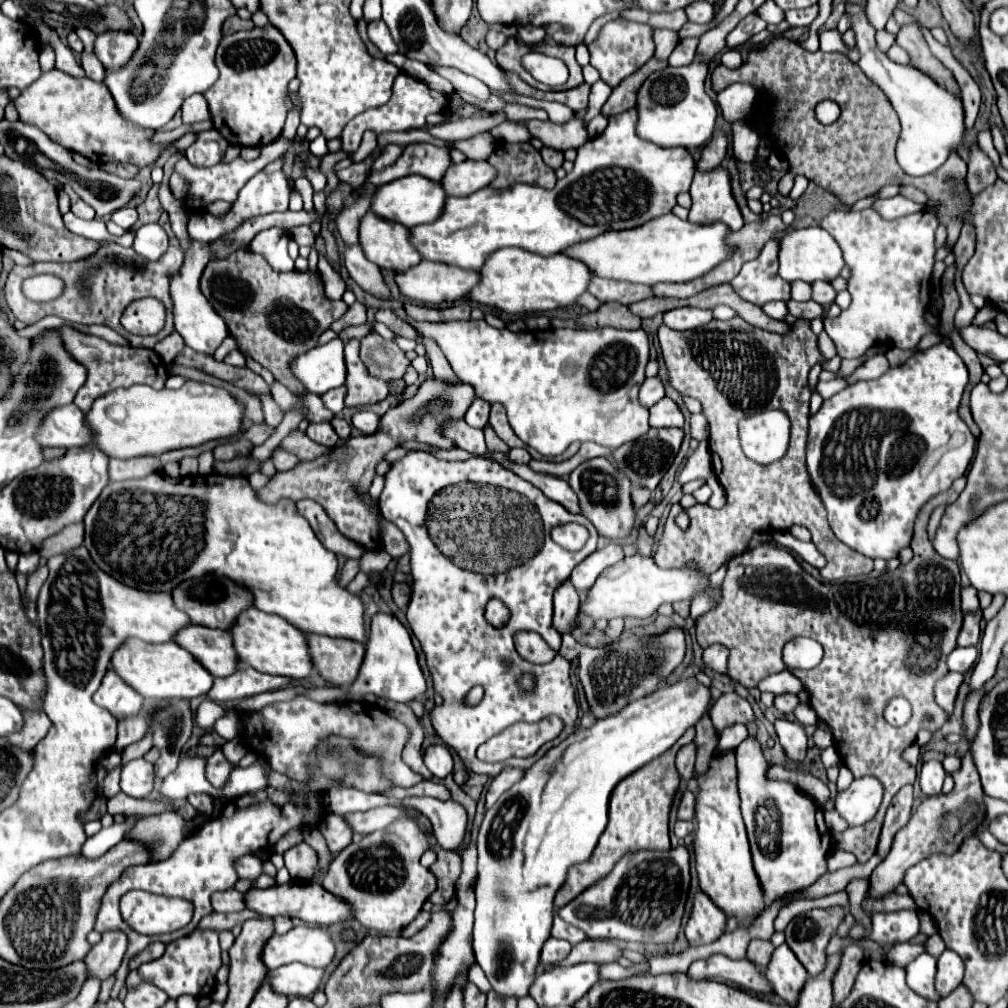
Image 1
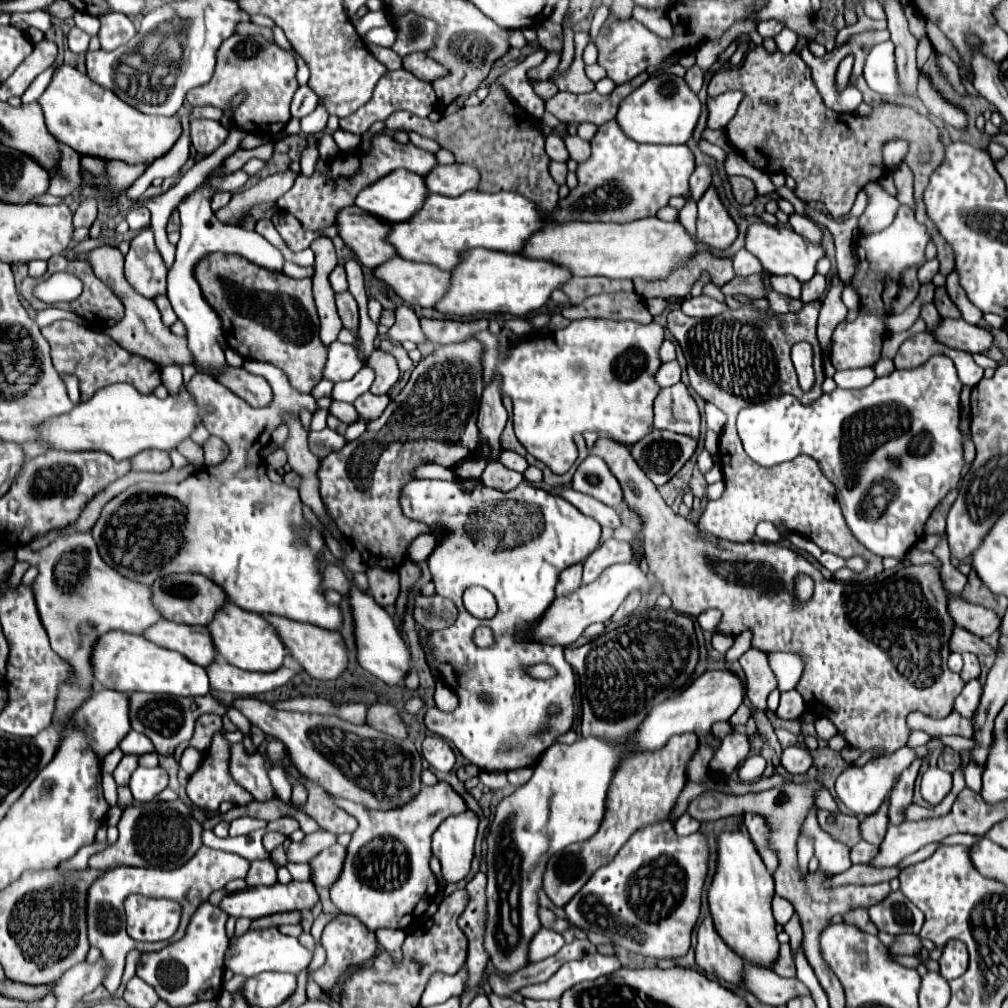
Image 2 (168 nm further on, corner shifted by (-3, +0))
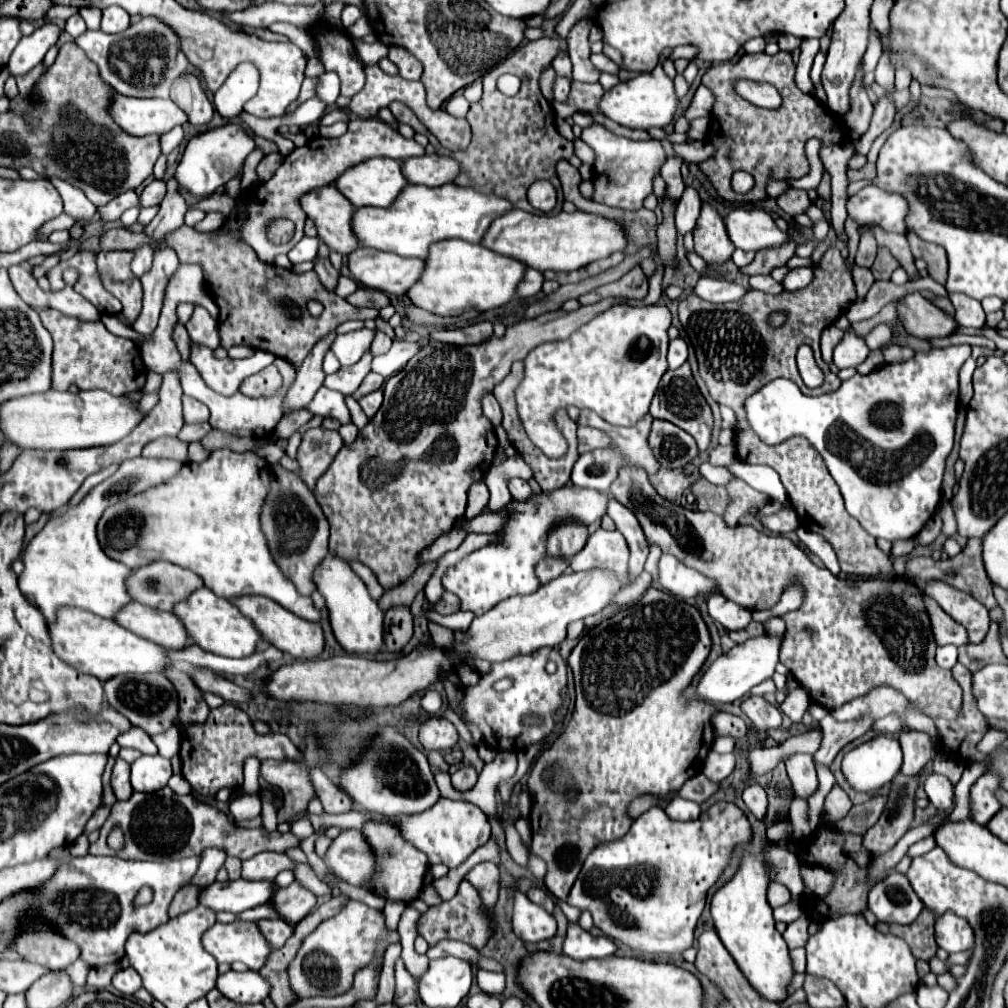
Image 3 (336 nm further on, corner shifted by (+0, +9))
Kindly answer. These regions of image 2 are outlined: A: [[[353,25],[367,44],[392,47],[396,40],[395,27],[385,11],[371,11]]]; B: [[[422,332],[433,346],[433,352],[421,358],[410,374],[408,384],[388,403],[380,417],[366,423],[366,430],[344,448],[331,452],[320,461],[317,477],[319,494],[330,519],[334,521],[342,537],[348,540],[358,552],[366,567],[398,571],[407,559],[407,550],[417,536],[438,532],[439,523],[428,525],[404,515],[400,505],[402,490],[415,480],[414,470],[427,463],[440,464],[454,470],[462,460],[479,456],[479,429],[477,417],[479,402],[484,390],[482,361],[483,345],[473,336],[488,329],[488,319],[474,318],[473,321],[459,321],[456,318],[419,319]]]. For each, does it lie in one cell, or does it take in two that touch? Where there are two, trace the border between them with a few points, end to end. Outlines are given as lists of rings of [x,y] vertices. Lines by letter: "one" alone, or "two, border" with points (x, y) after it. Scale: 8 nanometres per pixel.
A: two, border (391, 24), (372, 27), (363, 37)
B: two, border (472, 338), (452, 343), (433, 346)

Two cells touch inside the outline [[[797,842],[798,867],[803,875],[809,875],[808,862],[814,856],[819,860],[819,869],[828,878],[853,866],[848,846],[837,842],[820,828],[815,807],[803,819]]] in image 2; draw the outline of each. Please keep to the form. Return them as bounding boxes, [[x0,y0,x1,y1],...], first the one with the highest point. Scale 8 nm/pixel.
[[799,807,853,878],[797,833,815,875]]

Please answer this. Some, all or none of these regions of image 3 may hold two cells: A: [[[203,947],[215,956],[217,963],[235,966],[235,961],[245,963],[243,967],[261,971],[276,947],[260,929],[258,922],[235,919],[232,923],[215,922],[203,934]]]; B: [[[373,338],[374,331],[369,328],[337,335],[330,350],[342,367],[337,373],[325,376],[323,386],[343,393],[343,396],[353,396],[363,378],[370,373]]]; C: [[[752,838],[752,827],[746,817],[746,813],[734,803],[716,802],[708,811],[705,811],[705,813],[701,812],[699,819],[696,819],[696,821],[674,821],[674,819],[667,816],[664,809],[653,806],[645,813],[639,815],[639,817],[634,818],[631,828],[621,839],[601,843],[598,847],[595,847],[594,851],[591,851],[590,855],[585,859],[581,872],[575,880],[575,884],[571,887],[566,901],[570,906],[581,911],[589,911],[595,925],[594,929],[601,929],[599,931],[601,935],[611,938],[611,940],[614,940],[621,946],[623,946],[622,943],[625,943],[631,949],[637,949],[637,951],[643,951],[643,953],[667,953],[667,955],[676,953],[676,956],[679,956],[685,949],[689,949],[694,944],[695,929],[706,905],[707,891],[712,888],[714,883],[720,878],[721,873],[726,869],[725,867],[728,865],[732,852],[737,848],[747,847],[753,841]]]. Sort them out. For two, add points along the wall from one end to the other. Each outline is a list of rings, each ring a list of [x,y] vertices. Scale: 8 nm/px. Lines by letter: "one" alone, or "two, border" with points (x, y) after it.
A: one
B: two, border (369, 348), (358, 360), (342, 367)
C: one

